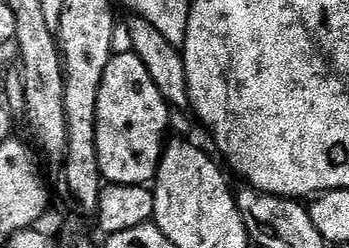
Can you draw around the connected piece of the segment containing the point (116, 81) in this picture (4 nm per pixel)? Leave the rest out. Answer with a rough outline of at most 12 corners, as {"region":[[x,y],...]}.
{"region":[[115,52],[98,92],[109,184],[158,175],[172,109],[148,67]]}

